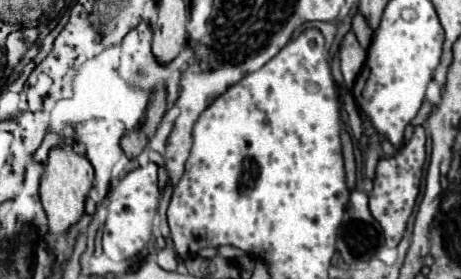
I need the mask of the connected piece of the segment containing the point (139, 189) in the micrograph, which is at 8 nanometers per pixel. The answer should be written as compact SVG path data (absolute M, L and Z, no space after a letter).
M147 164L141 166L133 172L129 172L115 192L111 194L111 204L109 204L109 216L105 220L105 230L103 230L103 252L107 258L115 262L129 260L137 256L149 242L151 238L151 220L155 214L159 202L159 186L157 186L157 166Z

